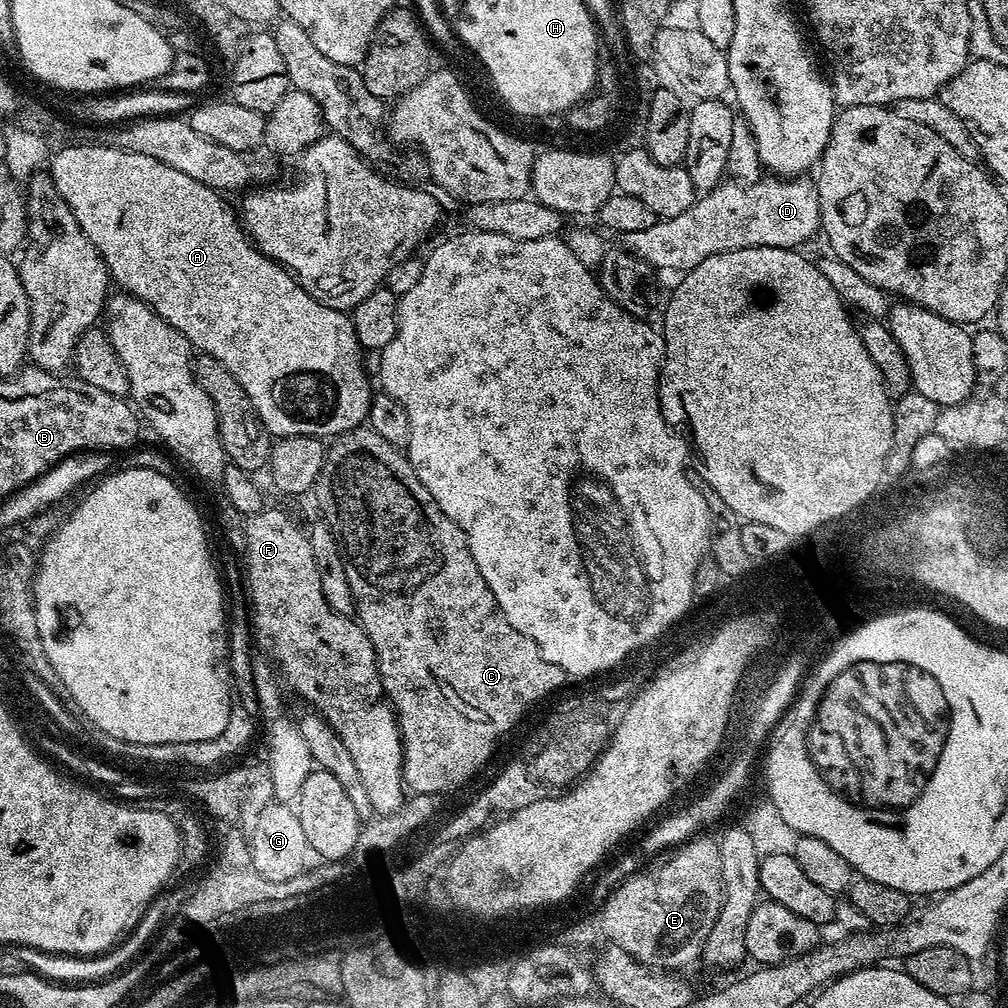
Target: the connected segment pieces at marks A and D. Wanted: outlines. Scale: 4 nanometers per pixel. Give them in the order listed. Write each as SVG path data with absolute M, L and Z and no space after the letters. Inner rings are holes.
M69 143L60 153L50 160L50 175L58 194L70 206L78 226L90 238L90 242L98 250L108 268L108 275L113 281L121 284L123 291L129 296L137 296L146 302L176 332L180 332L197 353L218 358L234 378L238 378L238 386L250 394L250 402L254 402L254 410L262 418L265 428L273 437L281 436L319 436L335 438L351 428L361 427L367 421L368 411L372 405L374 389L368 385L368 376L364 373L364 356L349 313L339 312L330 306L322 306L305 288L296 281L288 269L262 254L248 238L235 207L227 204L225 197L202 182L194 182L182 170L174 170L174 166L166 166L166 162L158 162L158 158L146 158L146 154L126 154L126 150L110 150L97 144Z
M807 175L795 178L762 178L756 184L738 184L722 182L711 192L705 192L690 206L690 210L682 210L674 218L657 219L650 230L634 230L619 233L619 247L626 252L633 252L642 258L653 270L669 268L675 274L683 274L698 266L698 262L706 262L714 254L726 254L730 250L746 250L758 246L774 246L775 248L799 249L812 235L821 231L820 203L815 179Z

